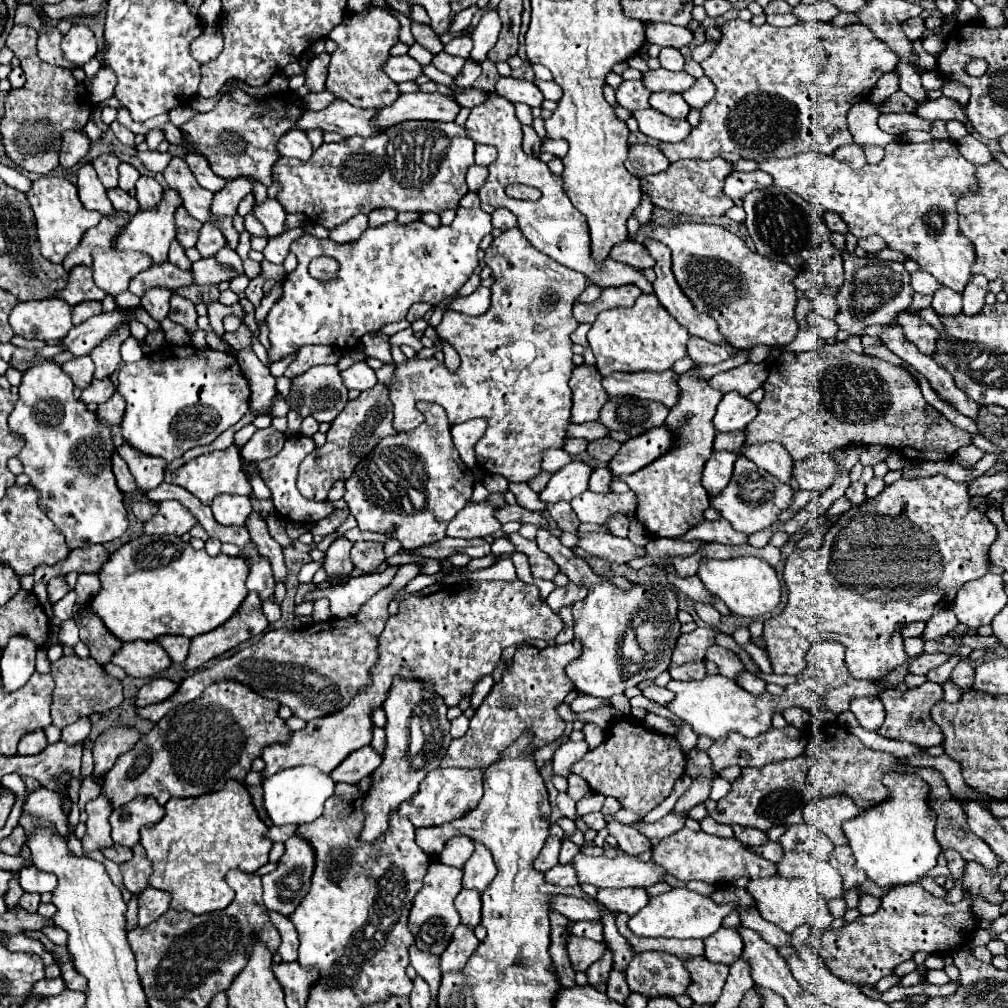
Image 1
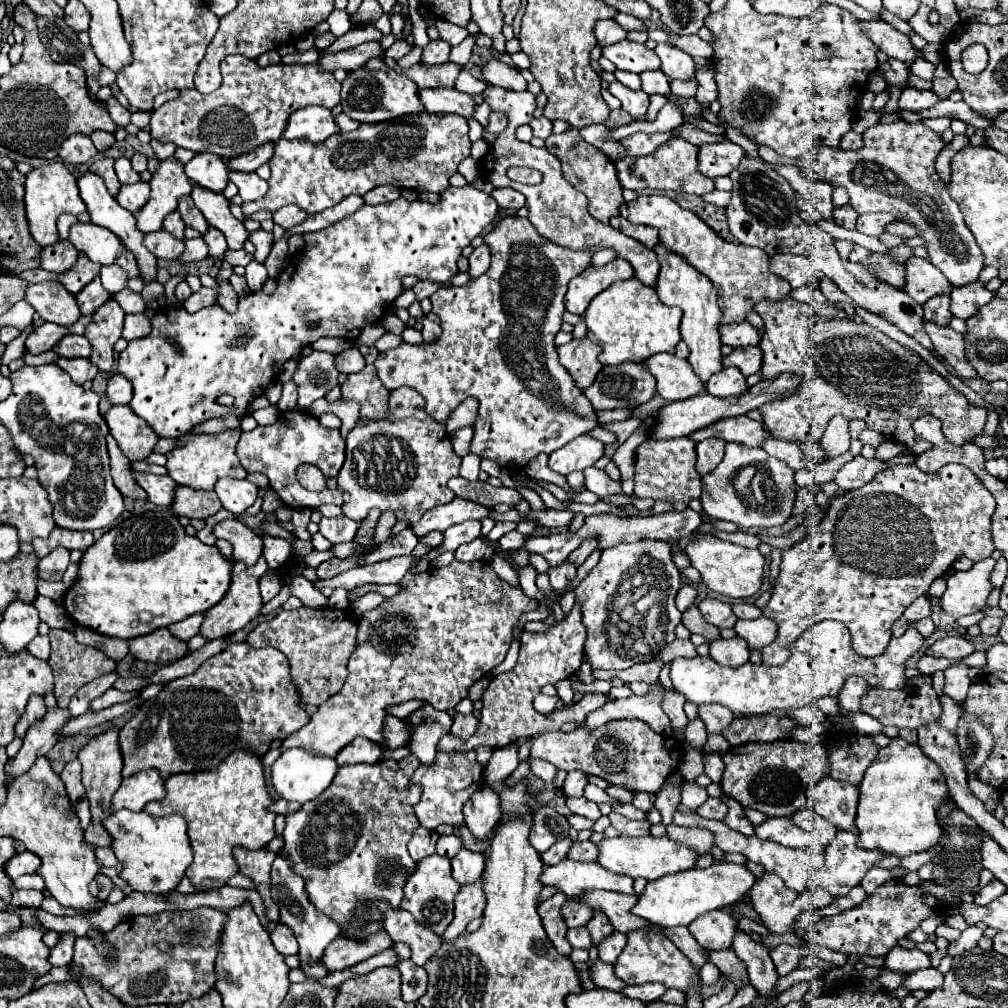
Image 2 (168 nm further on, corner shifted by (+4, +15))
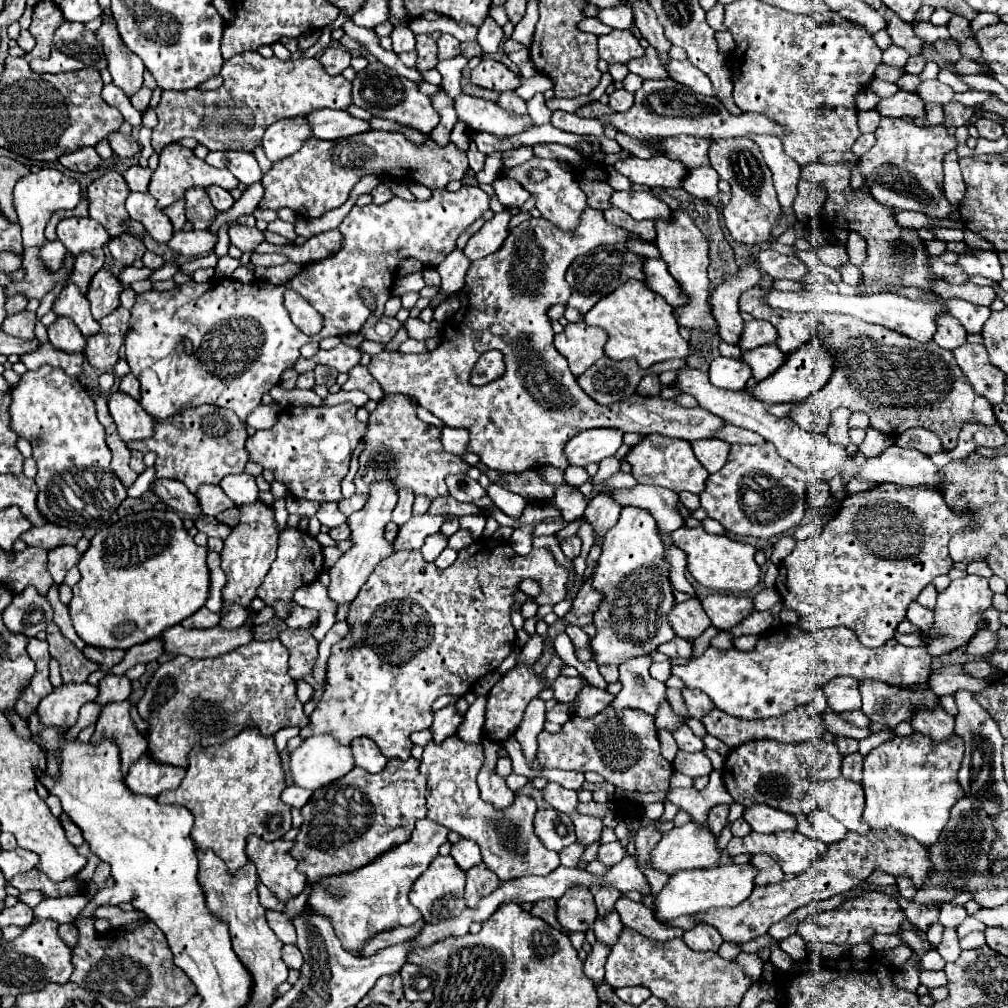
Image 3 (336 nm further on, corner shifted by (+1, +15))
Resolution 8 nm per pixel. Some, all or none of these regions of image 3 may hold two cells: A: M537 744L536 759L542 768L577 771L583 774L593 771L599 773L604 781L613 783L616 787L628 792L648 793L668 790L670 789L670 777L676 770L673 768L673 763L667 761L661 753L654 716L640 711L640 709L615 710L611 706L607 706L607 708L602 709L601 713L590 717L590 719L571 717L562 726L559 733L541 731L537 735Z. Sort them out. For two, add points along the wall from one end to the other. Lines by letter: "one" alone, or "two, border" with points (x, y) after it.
A: one

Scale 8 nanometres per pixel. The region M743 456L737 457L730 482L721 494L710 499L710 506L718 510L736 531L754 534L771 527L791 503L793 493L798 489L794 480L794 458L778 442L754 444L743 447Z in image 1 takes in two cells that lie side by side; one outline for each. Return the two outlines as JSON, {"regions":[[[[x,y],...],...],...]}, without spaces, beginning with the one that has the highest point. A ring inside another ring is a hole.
{"regions":[[[[778,442],[754,444],[753,447],[743,447],[741,454],[752,460],[756,466],[765,469],[781,484],[798,491],[799,487],[793,474],[794,458],[788,454],[782,444]]],[[[745,456],[737,457],[730,482],[721,494],[710,499],[710,506],[718,510],[736,531],[743,534],[754,534],[759,530],[771,527],[791,503],[794,489],[781,484],[778,479],[760,468]]]]}

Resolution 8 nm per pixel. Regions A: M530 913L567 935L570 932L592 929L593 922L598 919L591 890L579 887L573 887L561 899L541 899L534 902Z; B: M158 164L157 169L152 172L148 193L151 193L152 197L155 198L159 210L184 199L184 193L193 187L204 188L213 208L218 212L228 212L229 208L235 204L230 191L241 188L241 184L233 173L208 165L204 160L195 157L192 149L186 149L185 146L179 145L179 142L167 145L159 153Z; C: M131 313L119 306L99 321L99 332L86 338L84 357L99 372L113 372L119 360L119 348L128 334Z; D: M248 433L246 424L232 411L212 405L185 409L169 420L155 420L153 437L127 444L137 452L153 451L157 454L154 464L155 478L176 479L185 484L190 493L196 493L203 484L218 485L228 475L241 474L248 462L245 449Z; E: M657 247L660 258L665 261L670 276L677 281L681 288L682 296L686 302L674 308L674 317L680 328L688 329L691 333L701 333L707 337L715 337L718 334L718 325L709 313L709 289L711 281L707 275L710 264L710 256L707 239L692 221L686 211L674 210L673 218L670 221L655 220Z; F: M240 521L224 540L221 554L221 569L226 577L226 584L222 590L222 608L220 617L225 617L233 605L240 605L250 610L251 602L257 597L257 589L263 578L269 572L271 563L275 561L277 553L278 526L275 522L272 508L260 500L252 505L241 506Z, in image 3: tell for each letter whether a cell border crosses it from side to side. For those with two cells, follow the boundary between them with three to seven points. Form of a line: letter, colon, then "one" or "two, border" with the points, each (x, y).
A: two, border (557, 900), (556, 919), (570, 931)
B: two, border (203, 187), (209, 184), (218, 184), (229, 192)
C: one
D: one
E: one
F: one

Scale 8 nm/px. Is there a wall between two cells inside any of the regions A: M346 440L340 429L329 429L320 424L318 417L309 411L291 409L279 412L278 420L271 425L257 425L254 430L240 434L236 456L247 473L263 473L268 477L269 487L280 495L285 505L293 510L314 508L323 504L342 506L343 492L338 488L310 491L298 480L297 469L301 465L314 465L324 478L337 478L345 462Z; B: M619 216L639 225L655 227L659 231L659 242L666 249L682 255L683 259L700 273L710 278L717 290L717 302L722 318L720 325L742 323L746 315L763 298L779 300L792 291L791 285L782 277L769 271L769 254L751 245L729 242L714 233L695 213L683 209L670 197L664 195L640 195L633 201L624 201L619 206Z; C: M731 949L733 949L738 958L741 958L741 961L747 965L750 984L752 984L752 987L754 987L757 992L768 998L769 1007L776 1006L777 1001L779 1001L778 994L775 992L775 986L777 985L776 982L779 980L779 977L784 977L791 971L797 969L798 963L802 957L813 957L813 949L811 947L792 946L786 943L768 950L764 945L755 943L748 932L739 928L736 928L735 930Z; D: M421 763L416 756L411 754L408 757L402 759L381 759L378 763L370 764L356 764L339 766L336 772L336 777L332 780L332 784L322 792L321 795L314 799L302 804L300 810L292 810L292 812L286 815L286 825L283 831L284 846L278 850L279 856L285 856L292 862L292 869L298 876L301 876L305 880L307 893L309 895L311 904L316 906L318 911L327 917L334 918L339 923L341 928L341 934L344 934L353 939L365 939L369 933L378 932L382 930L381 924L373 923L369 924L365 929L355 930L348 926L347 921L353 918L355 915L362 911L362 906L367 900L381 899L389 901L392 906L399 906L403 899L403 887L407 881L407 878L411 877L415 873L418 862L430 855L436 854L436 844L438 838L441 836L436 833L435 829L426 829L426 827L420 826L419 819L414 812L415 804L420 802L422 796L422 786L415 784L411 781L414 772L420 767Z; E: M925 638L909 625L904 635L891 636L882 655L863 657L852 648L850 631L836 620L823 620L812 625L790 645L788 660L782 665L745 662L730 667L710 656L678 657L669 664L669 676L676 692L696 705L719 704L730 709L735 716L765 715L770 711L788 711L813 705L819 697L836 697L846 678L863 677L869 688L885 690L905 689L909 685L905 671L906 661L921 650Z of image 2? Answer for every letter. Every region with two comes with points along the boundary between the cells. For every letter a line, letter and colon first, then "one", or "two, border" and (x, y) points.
A: one
B: one
C: two, border (770, 950), (768, 952), (769, 957), (779, 976)
D: two, border (419, 826), (413, 831), (407, 842), (407, 851), (414, 865), (404, 873), (406, 878)
E: one

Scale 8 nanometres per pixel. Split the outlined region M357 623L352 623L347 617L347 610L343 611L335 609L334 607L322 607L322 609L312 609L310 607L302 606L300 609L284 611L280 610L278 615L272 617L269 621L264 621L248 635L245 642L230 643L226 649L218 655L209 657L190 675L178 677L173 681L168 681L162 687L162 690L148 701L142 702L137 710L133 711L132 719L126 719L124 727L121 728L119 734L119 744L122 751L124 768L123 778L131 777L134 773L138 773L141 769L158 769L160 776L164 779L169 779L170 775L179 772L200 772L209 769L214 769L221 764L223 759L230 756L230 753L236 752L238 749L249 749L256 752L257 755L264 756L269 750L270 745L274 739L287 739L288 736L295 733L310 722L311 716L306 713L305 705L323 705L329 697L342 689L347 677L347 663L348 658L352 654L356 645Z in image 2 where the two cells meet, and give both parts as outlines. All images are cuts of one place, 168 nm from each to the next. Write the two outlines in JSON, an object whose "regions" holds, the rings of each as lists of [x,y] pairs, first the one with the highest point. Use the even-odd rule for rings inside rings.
{"regions":[[[[302,606],[293,611],[280,610],[269,621],[256,626],[245,642],[252,648],[267,645],[282,652],[290,664],[290,676],[300,691],[301,702],[319,706],[344,686],[348,658],[355,649],[356,635],[357,623],[350,621],[347,610]]],[[[230,643],[226,646],[226,649],[218,655],[209,657],[190,675],[184,677],[178,677],[173,681],[168,681],[162,687],[162,690],[154,697],[148,701],[142,702],[141,706],[137,710],[133,711],[132,719],[129,721],[126,719],[124,727],[121,728],[119,734],[119,744],[122,751],[124,768],[123,768],[123,778],[131,777],[134,773],[138,773],[141,769],[158,769],[160,776],[164,779],[169,779],[170,775],[179,772],[200,772],[209,769],[214,769],[221,764],[223,759],[230,756],[230,753],[236,752],[238,749],[249,749],[252,752],[256,752],[257,755],[264,756],[269,750],[270,745],[274,739],[287,739],[288,736],[295,733],[304,727],[304,725],[310,722],[311,716],[306,713],[304,707],[300,705],[300,691],[294,681],[292,681],[290,676],[290,664],[282,652],[274,647],[269,647],[264,645],[261,648],[252,648],[248,643]]]]}

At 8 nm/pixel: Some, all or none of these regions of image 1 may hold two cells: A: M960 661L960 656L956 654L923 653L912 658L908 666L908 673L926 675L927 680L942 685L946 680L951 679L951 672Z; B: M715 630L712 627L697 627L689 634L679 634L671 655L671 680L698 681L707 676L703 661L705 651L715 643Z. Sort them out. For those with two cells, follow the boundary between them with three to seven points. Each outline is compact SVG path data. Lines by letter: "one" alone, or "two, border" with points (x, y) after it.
A: two, border (951, 656), (940, 665), (930, 669), (926, 675)
B: two, border (702, 661), (686, 663), (671, 665)

